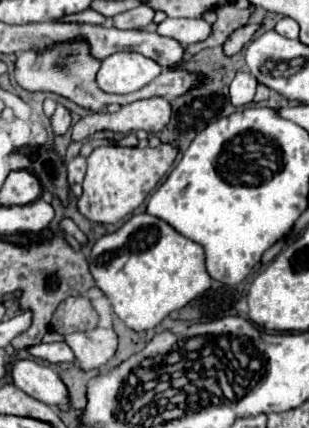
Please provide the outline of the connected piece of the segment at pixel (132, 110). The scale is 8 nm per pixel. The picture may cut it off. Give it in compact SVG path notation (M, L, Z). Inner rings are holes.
M151 97L143 101L129 103L117 113L107 113L107 131L129 133L145 129L149 133L159 133L171 117L171 105L163 97Z

